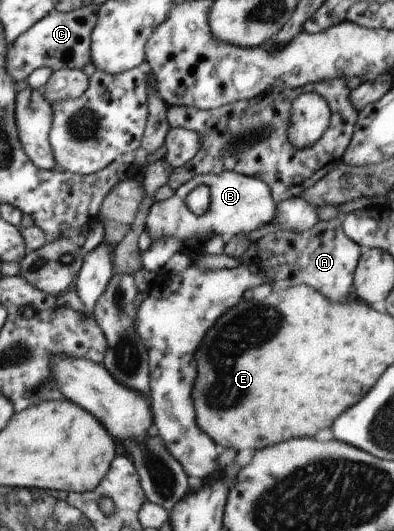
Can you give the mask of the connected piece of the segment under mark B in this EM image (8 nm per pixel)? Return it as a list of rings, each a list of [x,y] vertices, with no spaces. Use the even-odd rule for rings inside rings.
[[[232,171],[205,174],[195,176],[185,185],[178,187],[169,199],[154,202],[148,211],[144,230],[149,233],[151,241],[165,238],[186,241],[192,241],[194,238],[204,240],[208,235],[218,235],[226,243],[236,235],[250,233],[270,223],[276,214],[275,207],[272,189],[264,180]],[[202,185],[208,187],[209,205],[203,215],[196,216],[187,209],[184,199],[192,189]]]

